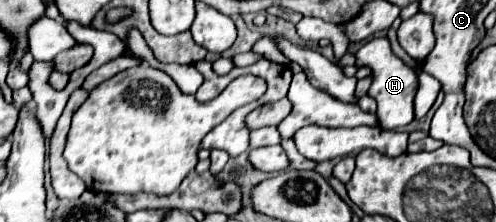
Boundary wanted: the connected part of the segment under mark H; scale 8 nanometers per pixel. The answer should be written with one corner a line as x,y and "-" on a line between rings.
387,36
367,40
355,52
355,58
357,58
357,68
361,68
361,66
371,68
373,82
371,82
371,88
369,88
369,96
377,100
377,106
379,106
377,116
379,116
381,128
395,130
395,128
407,126
415,118
413,116
413,98
415,98
415,92
417,92
417,86
419,86
417,70
393,52

